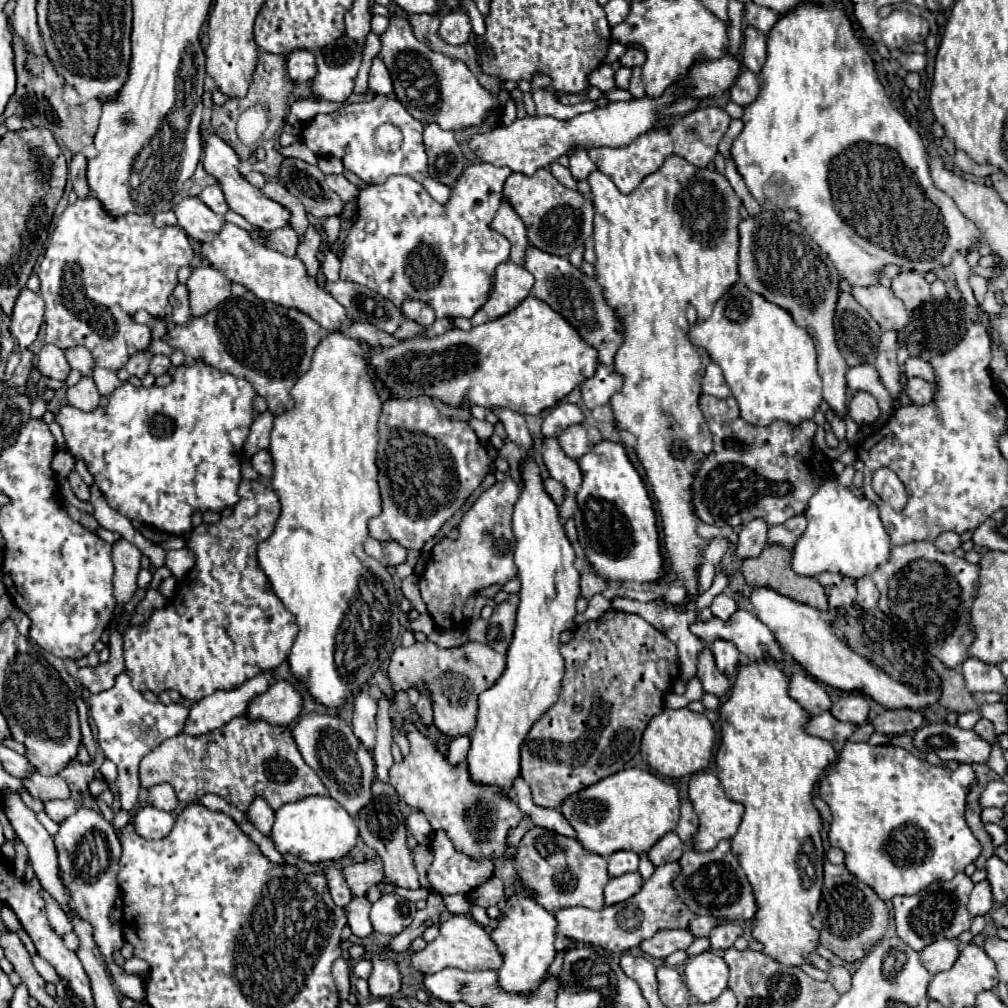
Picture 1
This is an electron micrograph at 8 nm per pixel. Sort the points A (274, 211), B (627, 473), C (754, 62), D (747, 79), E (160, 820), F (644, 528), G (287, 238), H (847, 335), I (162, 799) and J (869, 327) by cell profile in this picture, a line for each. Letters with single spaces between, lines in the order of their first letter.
A
B F
C
D
E
G
H J
I

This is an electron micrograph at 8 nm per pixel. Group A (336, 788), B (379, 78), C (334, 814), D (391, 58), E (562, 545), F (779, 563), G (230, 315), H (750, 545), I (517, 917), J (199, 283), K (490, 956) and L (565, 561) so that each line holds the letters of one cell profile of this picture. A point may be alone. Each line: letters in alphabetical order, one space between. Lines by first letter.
A
B
C
D
E L
F
G
H
I
J
K

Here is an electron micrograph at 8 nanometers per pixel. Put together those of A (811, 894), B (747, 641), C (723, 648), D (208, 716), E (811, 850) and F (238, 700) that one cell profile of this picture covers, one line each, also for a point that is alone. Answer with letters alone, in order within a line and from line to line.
A E
B
C
D F

